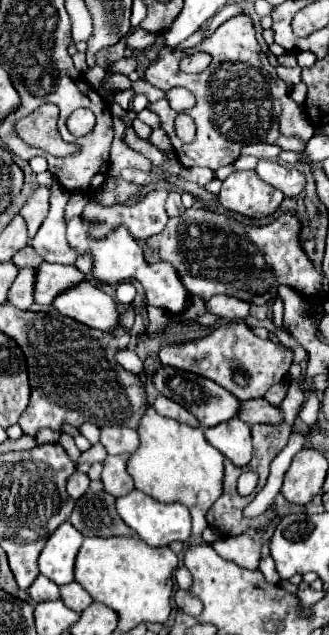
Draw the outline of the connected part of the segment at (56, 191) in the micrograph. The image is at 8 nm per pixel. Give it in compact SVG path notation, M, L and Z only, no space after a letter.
M53 182L51 186L51 210L41 224L39 232L31 238L31 246L39 256L43 256L45 262L53 264L75 264L77 256L75 252L67 246L65 240L65 220L63 220L63 210L69 200L69 192L59 184Z

